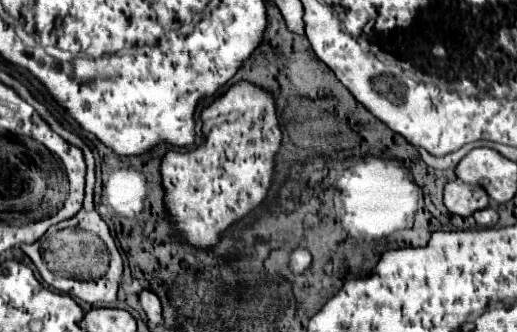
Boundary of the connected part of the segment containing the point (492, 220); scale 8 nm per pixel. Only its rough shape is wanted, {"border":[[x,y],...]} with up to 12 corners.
{"border":[[484,208],[472,214],[482,228],[494,228],[498,212]]}

